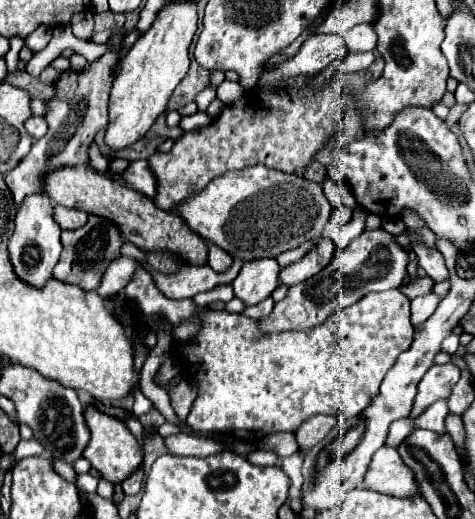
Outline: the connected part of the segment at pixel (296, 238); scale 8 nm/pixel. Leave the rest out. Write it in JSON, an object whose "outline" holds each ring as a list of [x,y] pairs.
{"outline":[[[255,165],[241,171],[227,171],[225,175],[213,179],[209,187],[205,187],[195,197],[189,197],[181,205],[177,205],[175,211],[191,227],[191,231],[211,241],[213,245],[221,247],[231,257],[247,263],[263,257],[277,257],[279,253],[295,249],[309,239],[317,239],[319,233],[323,231],[323,225],[329,221],[331,203],[323,195],[323,189],[317,183],[307,181],[301,175],[289,175]]]}

